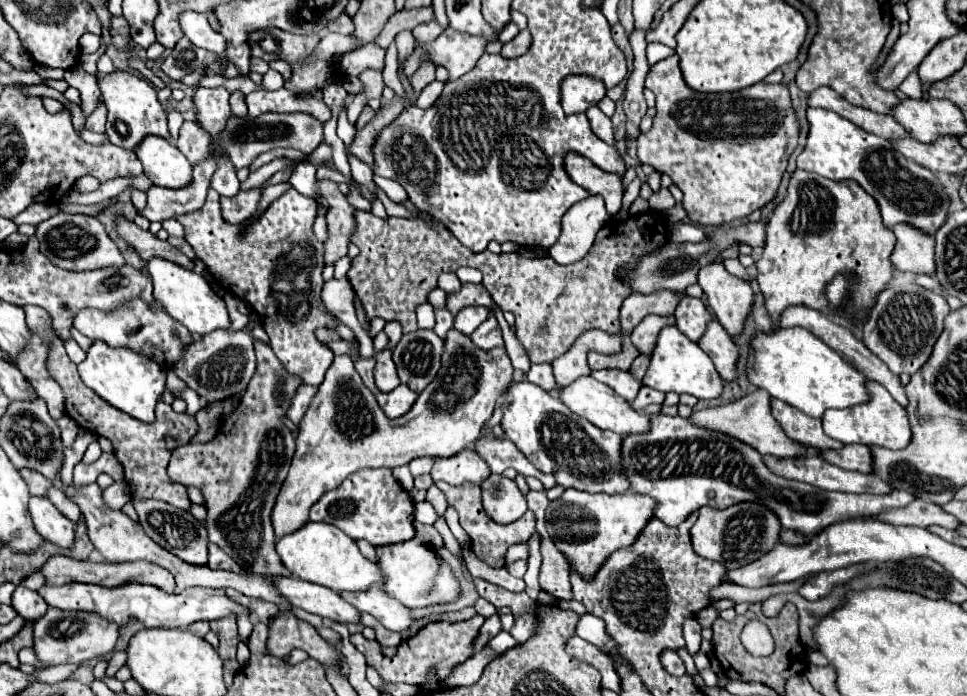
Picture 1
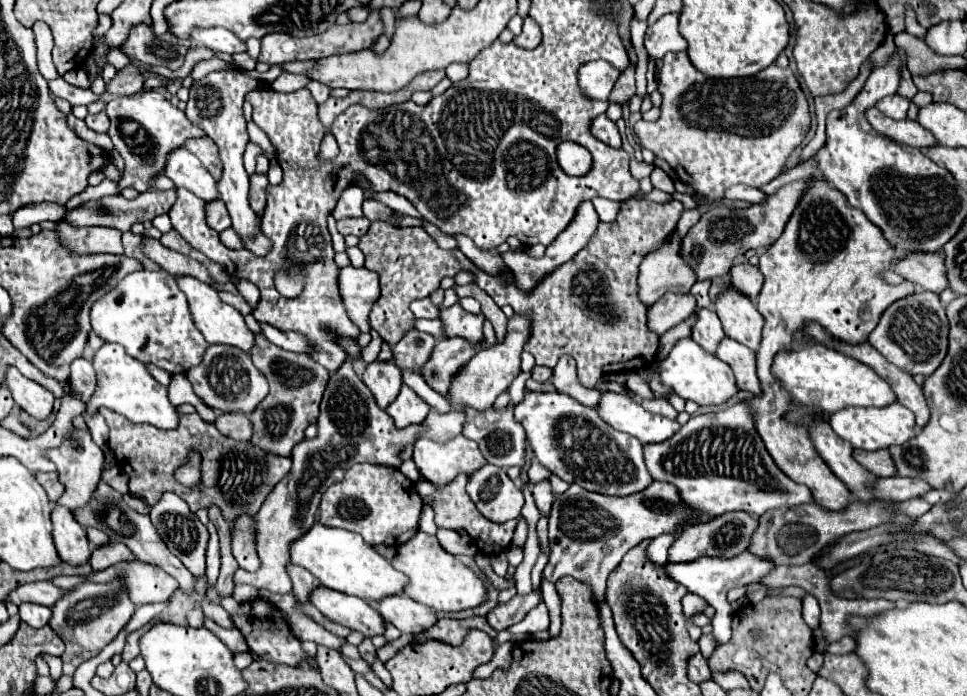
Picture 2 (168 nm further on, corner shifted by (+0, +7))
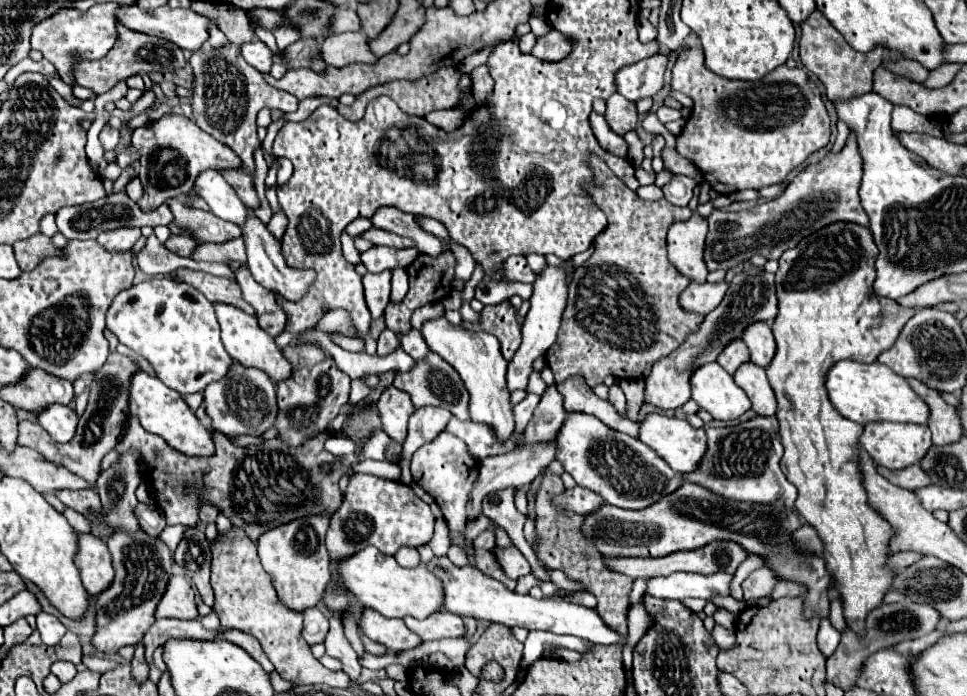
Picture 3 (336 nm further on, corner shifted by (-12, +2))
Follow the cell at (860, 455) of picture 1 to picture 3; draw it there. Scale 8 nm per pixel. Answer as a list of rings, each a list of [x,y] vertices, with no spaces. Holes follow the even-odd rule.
[[[918,464],[908,466],[906,470],[886,470],[886,468],[878,466],[878,474],[884,476],[888,482],[892,482],[892,484],[896,484],[900,488],[912,490],[912,492],[930,484],[930,476]]]

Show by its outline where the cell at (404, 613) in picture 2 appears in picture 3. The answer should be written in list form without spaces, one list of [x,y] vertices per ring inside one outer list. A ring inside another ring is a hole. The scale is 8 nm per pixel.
[[[438,612],[432,618],[418,622],[416,618],[404,618],[406,626],[418,634],[422,640],[442,640],[442,638],[460,638],[466,634],[466,626],[460,616],[452,612]]]

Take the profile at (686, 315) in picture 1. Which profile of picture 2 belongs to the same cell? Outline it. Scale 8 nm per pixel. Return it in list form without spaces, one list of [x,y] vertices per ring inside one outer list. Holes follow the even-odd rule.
[[[698,309],[696,311],[696,323],[692,327],[692,339],[704,347],[708,353],[714,353],[718,341],[722,341],[724,331],[720,325],[720,319],[710,309]]]

